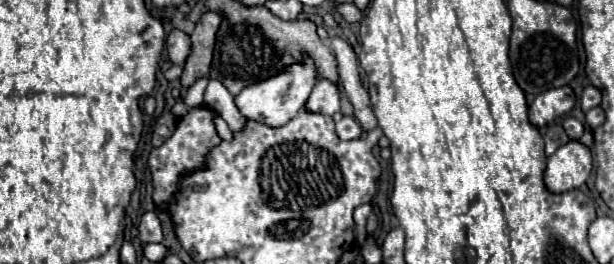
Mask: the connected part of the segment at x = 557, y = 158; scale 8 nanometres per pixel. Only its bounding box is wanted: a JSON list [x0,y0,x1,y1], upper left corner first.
[543,141,593,193]

